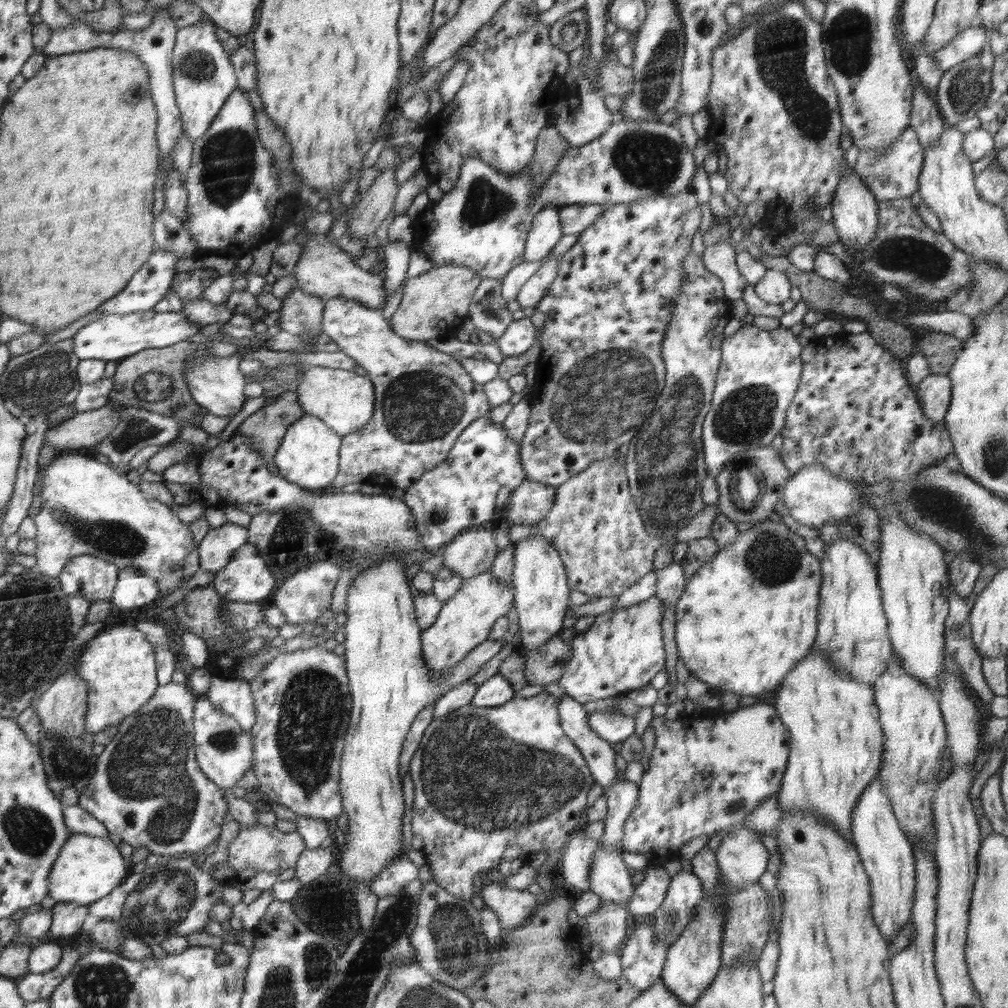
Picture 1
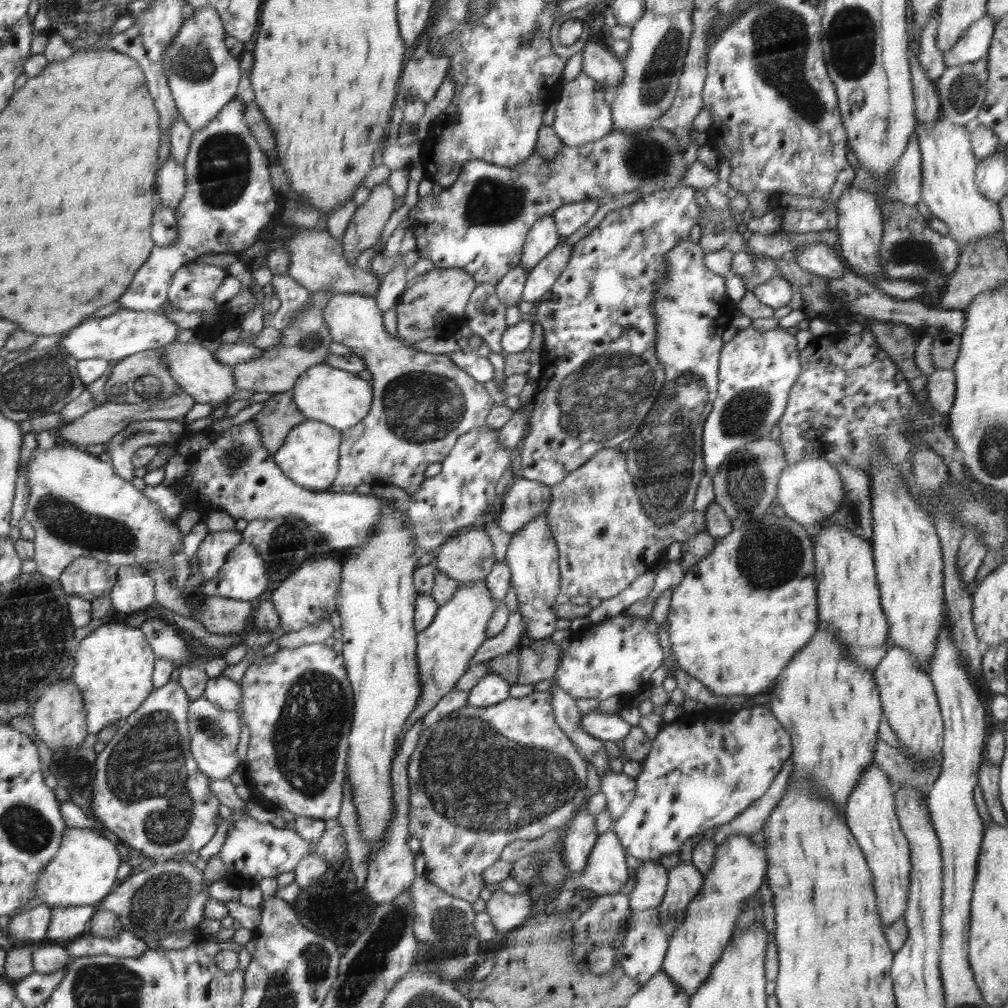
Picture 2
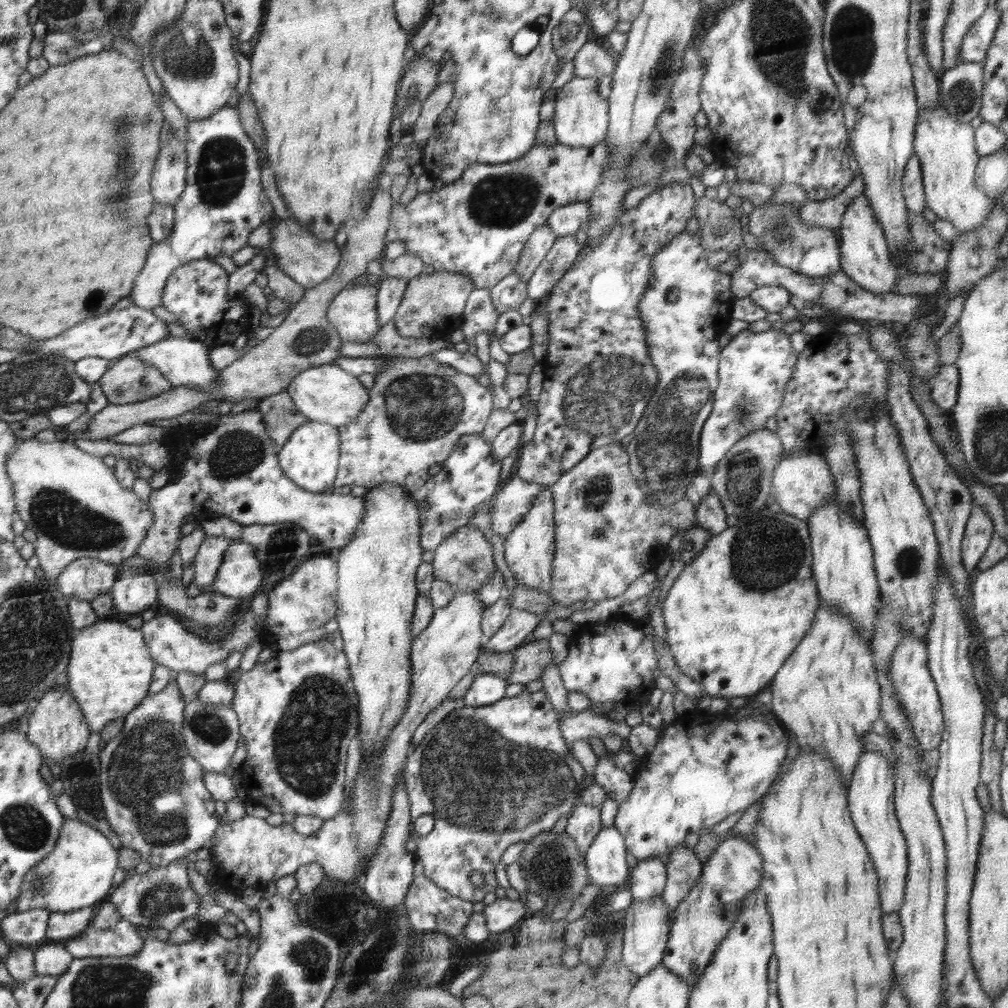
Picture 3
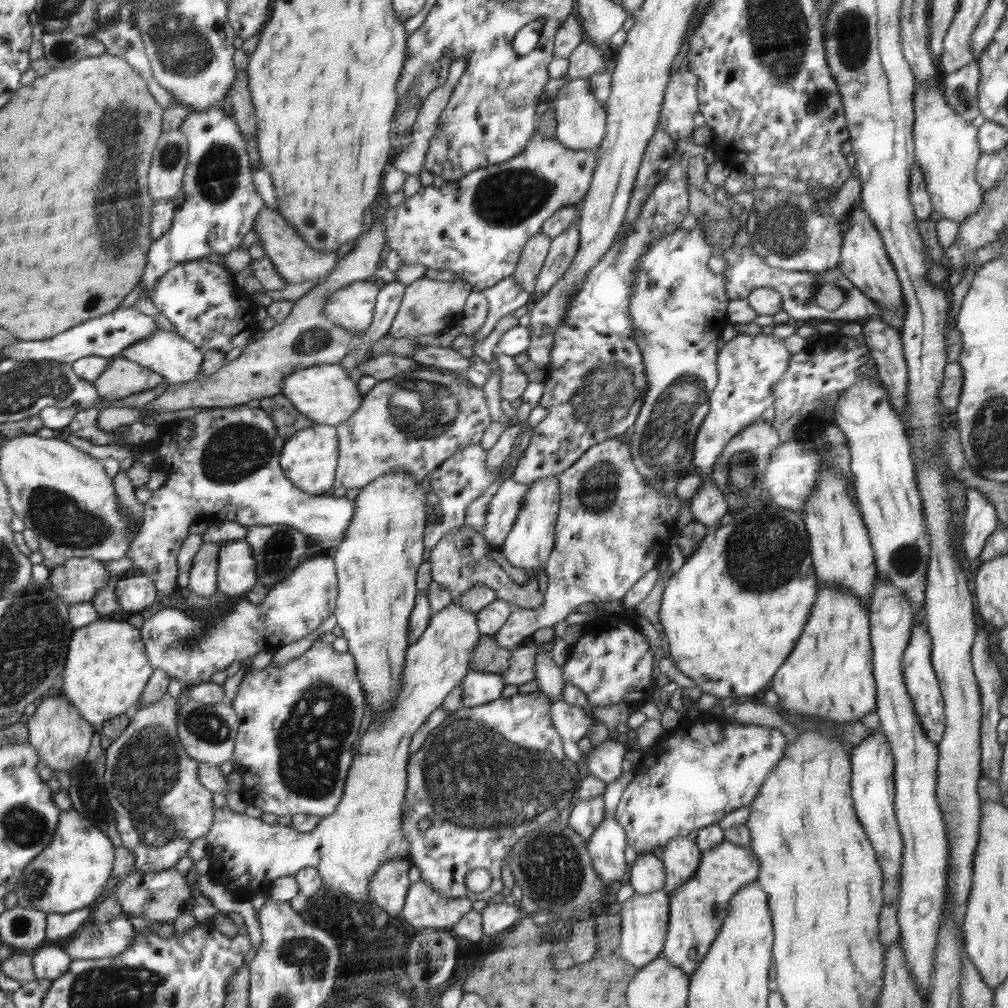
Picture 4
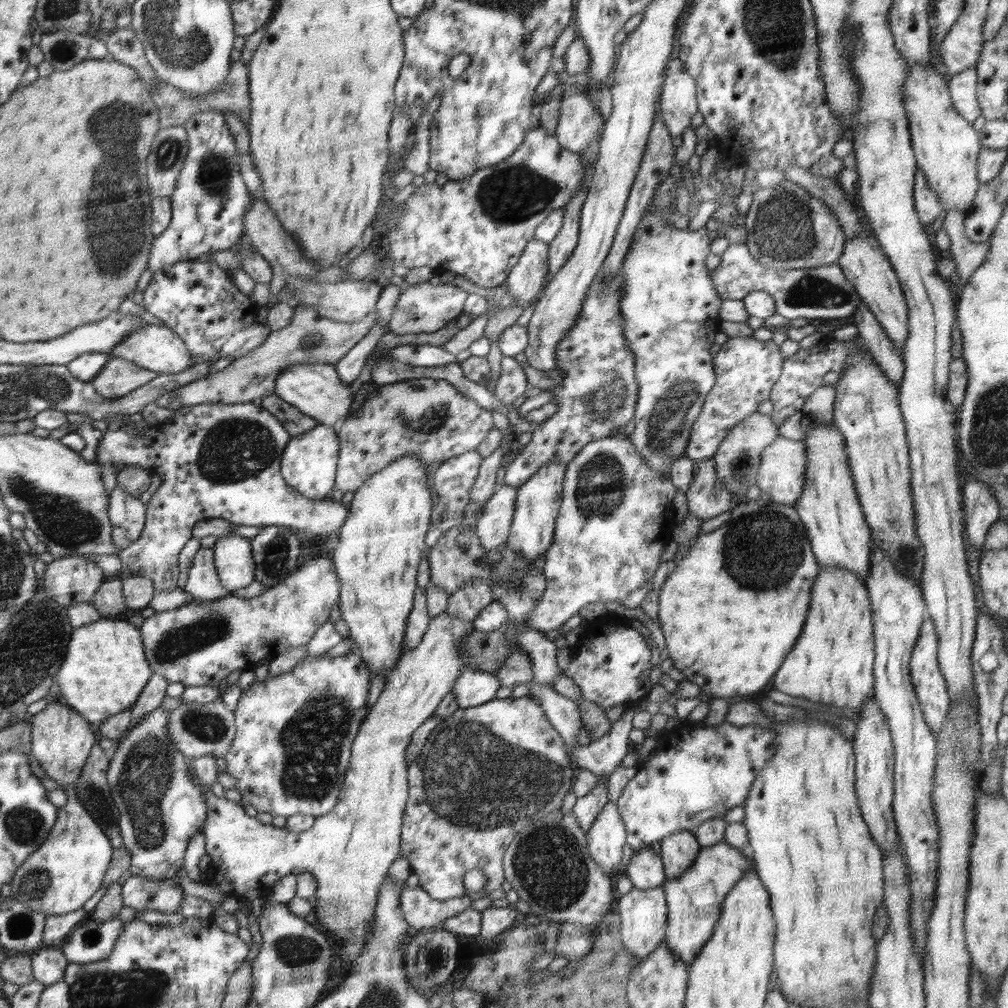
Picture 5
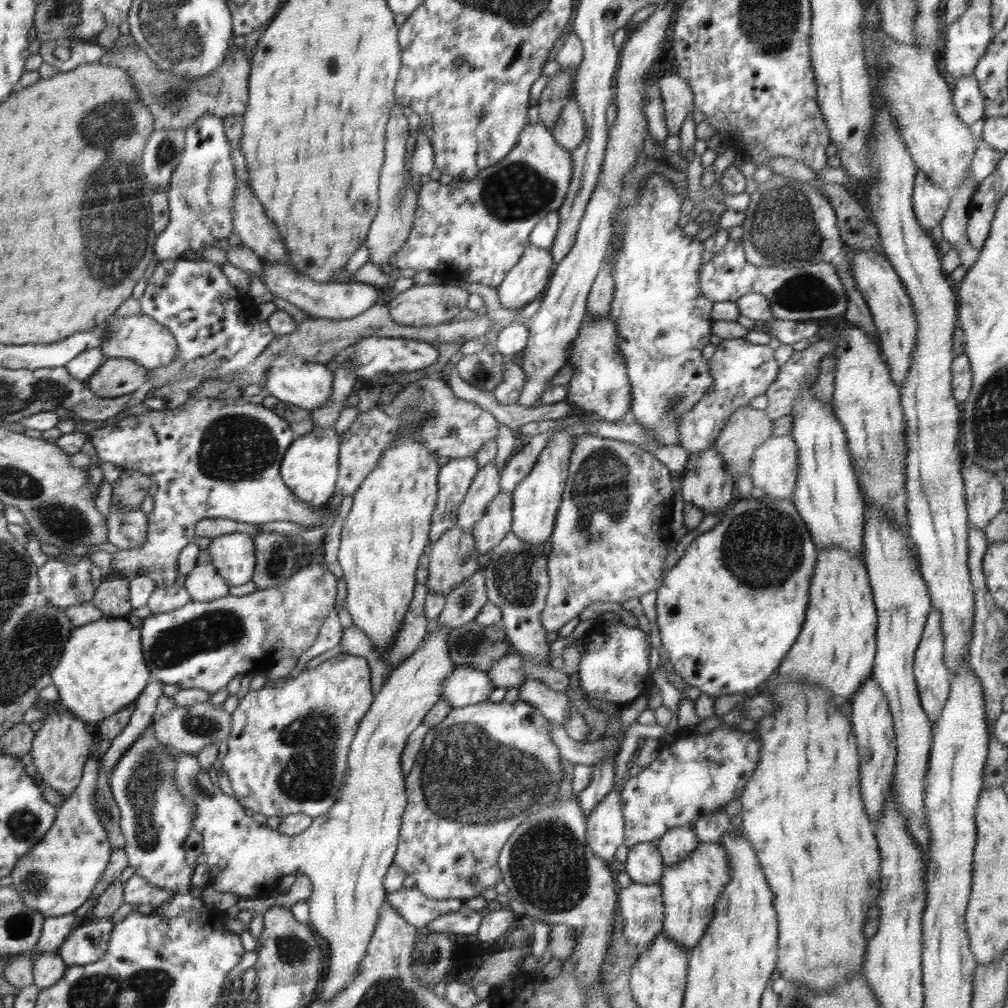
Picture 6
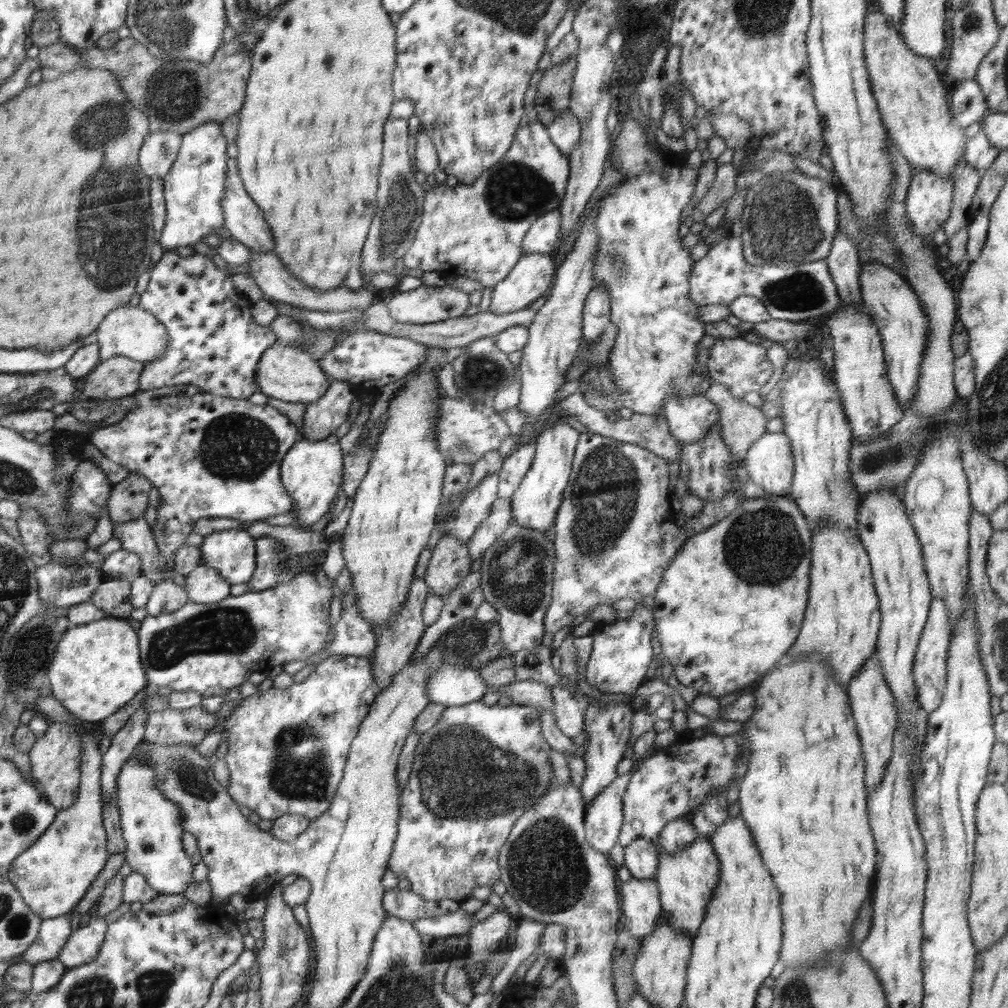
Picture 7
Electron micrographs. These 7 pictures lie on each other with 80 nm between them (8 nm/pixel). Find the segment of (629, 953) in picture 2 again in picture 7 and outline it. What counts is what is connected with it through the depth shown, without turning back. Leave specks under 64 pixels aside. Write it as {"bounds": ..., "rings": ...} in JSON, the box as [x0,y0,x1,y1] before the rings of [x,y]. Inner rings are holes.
{"bounds":[622,877,663,941],"rings":[[[632,877],[623,882],[622,912],[627,918],[630,933],[642,941],[646,934],[657,927],[657,920],[663,910],[659,899],[659,888],[655,879],[638,879]]]}

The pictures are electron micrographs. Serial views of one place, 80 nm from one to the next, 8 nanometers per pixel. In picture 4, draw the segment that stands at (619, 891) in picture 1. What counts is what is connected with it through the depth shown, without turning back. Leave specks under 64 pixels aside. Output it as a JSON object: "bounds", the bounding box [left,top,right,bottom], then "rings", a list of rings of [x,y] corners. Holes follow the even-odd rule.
{"bounds":[586,814,628,886],"rings":[[[608,814],[586,843],[594,871],[610,886],[623,881],[628,874],[628,865],[624,860],[626,844],[625,830],[614,816]]]}

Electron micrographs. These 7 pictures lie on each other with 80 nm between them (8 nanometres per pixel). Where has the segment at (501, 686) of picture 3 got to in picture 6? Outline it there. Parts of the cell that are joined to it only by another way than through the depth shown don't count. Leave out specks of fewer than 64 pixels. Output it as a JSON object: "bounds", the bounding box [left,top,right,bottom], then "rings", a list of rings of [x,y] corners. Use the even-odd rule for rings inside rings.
{"bounds":[440,666,494,708],"rings":[[[458,666],[452,669],[452,674],[443,682],[440,699],[449,702],[453,708],[462,708],[488,700],[494,689],[485,672]]]}

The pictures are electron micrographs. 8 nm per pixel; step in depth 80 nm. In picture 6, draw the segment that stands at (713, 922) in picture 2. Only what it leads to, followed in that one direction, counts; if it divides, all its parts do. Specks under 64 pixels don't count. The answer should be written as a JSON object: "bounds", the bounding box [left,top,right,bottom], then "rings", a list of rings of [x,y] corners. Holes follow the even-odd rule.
{"bounds":[658,842,730,952],"rings":[[[700,842],[686,860],[678,862],[678,865],[662,868],[663,873],[658,883],[665,906],[663,931],[689,952],[705,935],[714,916],[716,901],[730,882],[728,862],[729,858],[722,844]]]}

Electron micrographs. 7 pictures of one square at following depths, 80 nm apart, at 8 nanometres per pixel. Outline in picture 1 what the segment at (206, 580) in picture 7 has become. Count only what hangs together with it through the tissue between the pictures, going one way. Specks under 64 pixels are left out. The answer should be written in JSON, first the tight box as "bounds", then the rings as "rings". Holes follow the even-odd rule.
{"bounds":[196,521,248,572],"rings":[[[228,521],[225,525],[210,529],[196,546],[199,552],[200,569],[218,572],[224,568],[235,550],[248,543],[247,528]]]}

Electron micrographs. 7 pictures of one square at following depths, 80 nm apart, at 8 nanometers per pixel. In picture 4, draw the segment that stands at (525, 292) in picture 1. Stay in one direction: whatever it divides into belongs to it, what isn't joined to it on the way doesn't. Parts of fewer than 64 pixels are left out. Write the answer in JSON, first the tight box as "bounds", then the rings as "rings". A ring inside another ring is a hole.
{"bounds":[531,220,579,301],"rings":[[[575,220],[564,233],[559,234],[550,243],[548,255],[539,270],[531,292],[532,301],[546,294],[565,275],[570,268],[579,248],[579,226]]]}

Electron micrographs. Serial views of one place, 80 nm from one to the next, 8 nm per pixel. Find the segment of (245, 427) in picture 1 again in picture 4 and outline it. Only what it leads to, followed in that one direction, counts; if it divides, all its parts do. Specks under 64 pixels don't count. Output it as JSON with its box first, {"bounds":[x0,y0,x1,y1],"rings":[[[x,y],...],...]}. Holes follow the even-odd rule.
{"bounds":[260,393,314,441],"rings":[[[282,393],[260,399],[260,408],[272,417],[278,433],[287,441],[299,430],[312,427],[314,422],[305,413],[296,410],[294,403],[289,401]]]}

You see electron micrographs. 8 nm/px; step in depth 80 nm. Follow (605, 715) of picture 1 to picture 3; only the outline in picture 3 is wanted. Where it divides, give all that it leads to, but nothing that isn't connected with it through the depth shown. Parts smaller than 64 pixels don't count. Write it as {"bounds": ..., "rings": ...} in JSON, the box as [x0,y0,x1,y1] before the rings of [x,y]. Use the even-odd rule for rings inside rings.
{"bounds":[558,710,632,752],"rings":[[[590,710],[558,712],[558,726],[569,751],[571,752],[573,742],[578,739],[587,739],[590,736],[603,738],[612,734],[626,738],[632,732],[627,722],[612,722],[610,718],[604,717]]]}

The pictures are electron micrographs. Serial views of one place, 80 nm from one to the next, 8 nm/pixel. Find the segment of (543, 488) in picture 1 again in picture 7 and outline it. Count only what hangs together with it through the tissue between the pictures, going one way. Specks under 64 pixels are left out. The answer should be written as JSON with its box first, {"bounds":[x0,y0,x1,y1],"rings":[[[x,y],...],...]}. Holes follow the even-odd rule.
{"bounds":[468,497,511,560],"rings":[[[498,497],[490,514],[480,523],[474,536],[468,542],[471,560],[481,558],[508,528],[511,519],[511,499]]]}

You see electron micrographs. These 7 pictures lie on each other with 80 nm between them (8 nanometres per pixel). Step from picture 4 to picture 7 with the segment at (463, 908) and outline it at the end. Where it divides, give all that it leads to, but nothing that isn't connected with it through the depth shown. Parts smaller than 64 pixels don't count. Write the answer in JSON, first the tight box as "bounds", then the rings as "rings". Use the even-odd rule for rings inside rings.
{"bounds":[382,888,462,922],"rings":[[[398,888],[386,891],[382,901],[388,915],[411,922],[454,912],[460,908],[461,903],[462,901],[452,899],[426,900],[418,893]]]}

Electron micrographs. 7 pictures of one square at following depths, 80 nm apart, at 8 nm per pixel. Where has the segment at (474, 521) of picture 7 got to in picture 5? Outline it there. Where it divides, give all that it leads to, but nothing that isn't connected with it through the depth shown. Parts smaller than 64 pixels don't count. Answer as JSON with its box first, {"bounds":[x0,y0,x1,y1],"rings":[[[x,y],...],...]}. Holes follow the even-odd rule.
{"bounds":[470,447,507,502],"rings":[[[496,447],[490,456],[482,459],[478,478],[470,491],[470,502],[486,502],[496,490],[496,472],[507,457],[502,447]]]}

